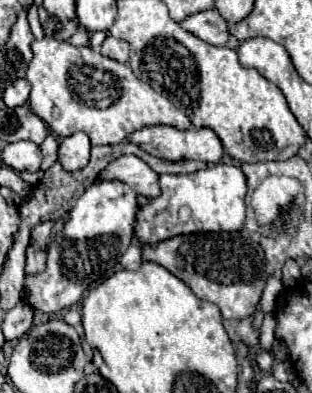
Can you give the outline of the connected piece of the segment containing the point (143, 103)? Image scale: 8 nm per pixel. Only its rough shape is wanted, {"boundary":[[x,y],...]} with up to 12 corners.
{"boundary":[[32,41],[30,107],[58,137],[118,145],[192,121],[128,63]]}

